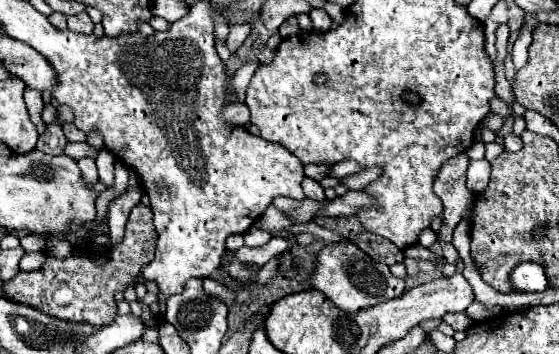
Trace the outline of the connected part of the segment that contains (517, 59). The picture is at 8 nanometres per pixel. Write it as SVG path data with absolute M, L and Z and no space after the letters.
M524 27L520 31L519 38L513 44L512 62L514 62L516 70L520 70L528 62L528 48L531 43L532 39L529 39L529 29Z

